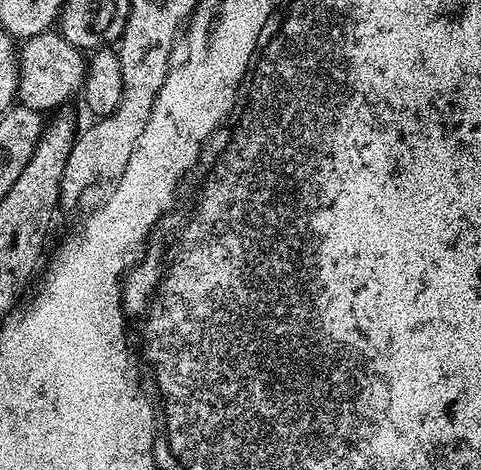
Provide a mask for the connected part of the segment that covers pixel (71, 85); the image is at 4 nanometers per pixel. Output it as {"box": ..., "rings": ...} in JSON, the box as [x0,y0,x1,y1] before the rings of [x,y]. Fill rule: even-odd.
{"box":[17,29,87,113],"rings":[[[52,29],[27,38],[21,44],[17,66],[19,102],[39,113],[46,113],[46,110],[52,108],[55,110],[75,92],[77,94],[83,88],[87,73],[85,54],[70,44],[63,34]]]}

